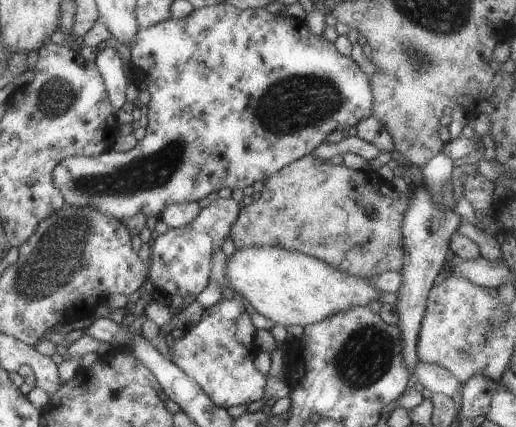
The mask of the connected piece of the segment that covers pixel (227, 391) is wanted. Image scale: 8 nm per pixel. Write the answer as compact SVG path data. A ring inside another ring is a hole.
M237 297L222 299L204 310L200 321L189 326L182 339L170 339L169 346L174 349L175 364L196 380L216 405L223 408L248 406L266 395L267 375L262 374L254 364L258 352L256 330L242 301Z

